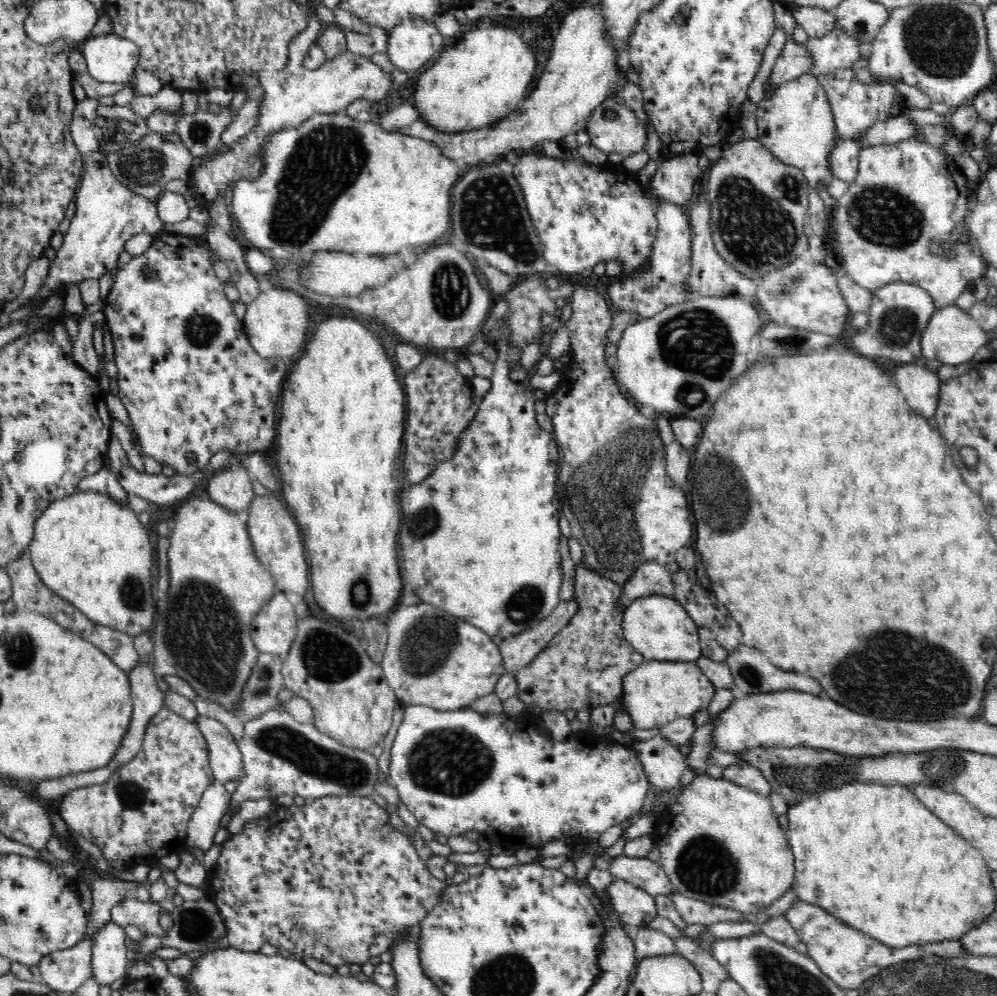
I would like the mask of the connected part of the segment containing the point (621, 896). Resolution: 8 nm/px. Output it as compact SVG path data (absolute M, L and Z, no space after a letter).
M615 878L605 894L618 919L631 929L640 928L657 916L654 897L625 880Z

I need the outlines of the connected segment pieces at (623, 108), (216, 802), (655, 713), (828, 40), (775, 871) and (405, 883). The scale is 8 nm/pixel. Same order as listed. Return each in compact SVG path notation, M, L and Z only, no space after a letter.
M615 97L604 100L600 106L595 108L590 114L585 130L591 139L591 146L605 153L619 152L626 157L632 156L632 154L637 156L637 154L644 152L647 132L642 127L641 119L636 117L636 112L625 104L619 104Z
M215 780L204 790L198 808L192 812L186 842L200 853L210 850L214 844L214 834L221 828L220 820L230 810L229 794L224 785Z
M646 660L639 664L636 670L632 670L623 678L622 704L625 711L631 716L633 726L640 730L652 730L668 721L679 717L692 717L696 712L704 710L710 706L714 698L715 686L711 680L702 672L695 661L692 662L672 662Z
M839 27L823 38L809 37L805 44L814 59L809 74L816 78L852 67L861 58L860 42Z
M700 775L683 787L674 802L668 804L657 818L652 837L654 846L660 849L661 866L676 892L694 900L740 911L749 918L778 900L795 881L795 858L769 797L722 777Z
M322 796L322 798L316 798L308 805L298 806L293 804L285 807L284 819L269 816L260 818L257 821L250 820L240 834L230 835L222 842L222 851L217 860L216 869L207 872L205 879L206 883L209 884L205 894L216 903L218 911L222 913L222 921L226 923L227 944L234 947L234 949L246 952L256 952L264 944L272 944L278 949L282 948L291 952L293 959L314 958L332 967L350 964L362 966L370 958L380 957L384 952L388 952L402 931L412 929L413 926L424 920L424 916L440 902L440 897L447 887L445 882L435 878L428 871L426 865L420 861L416 848L409 838L386 823L388 816L389 813L386 809L374 803L370 797Z

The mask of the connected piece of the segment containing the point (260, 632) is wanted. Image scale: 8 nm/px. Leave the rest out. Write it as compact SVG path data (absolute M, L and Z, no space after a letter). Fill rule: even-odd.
M275 594L263 608L254 616L251 625L251 635L259 653L286 657L292 648L297 633L297 616L294 606L286 599L287 594Z

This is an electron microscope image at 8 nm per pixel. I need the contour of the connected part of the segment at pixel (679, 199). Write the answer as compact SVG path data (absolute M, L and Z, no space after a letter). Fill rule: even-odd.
M698 156L665 158L658 164L658 170L650 176L650 190L659 198L681 205L686 209L694 197L694 182L700 176Z

